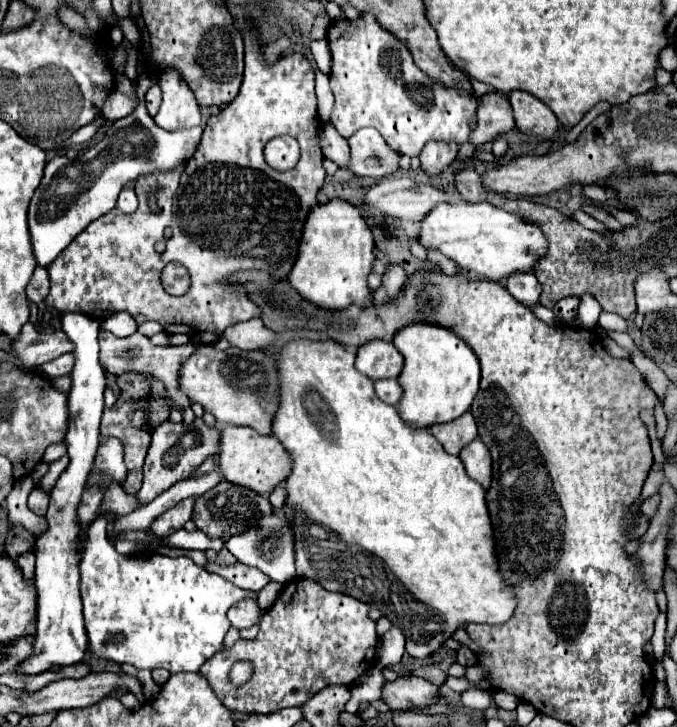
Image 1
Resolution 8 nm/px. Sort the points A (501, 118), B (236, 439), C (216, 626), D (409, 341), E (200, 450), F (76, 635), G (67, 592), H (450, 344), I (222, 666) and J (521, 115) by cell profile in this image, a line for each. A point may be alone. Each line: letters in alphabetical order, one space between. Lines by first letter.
A
B
C
D H
E
F G
I
J

